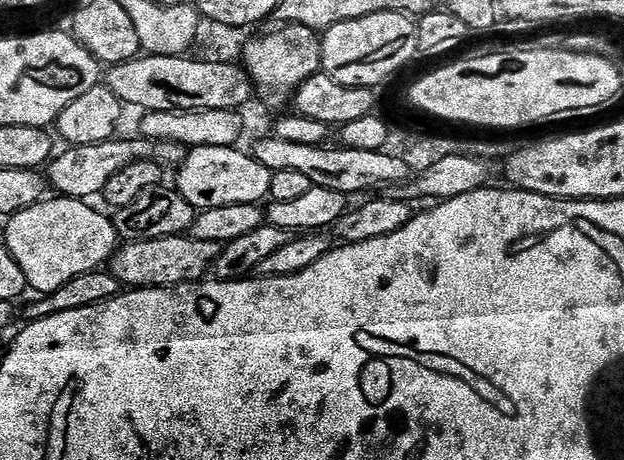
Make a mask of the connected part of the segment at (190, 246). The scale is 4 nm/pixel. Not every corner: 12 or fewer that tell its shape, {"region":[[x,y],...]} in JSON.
{"region":[[190,234],[121,243],[125,289],[177,288],[209,275],[221,245]]}

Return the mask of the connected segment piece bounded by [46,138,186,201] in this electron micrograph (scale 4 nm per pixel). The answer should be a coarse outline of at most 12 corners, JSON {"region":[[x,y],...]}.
{"region":[[120,140],[53,155],[53,193],[87,201],[136,160],[179,166],[185,145]]}

